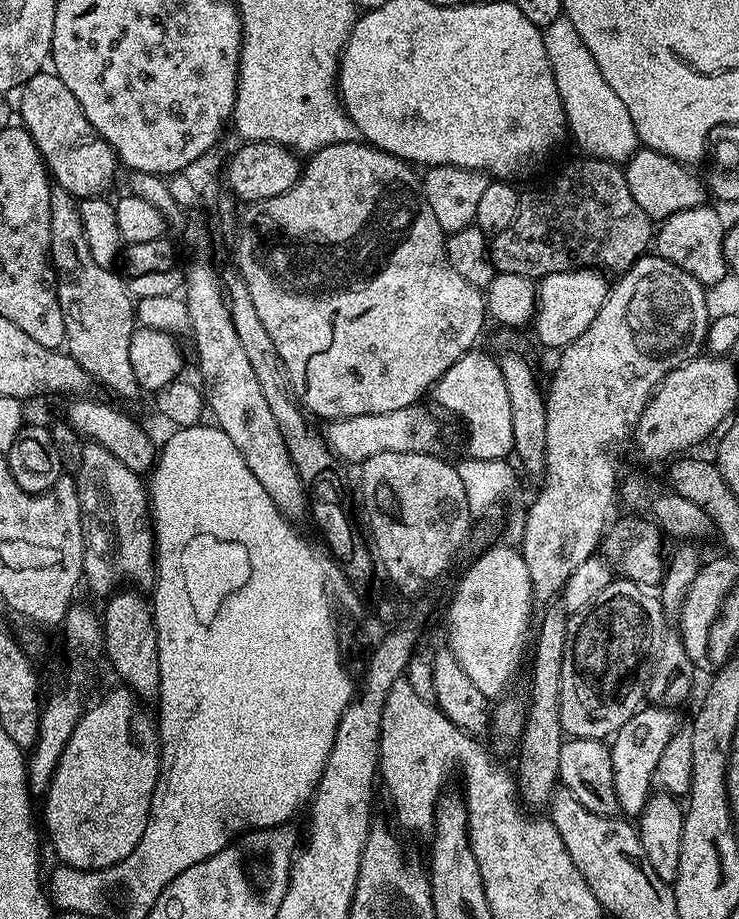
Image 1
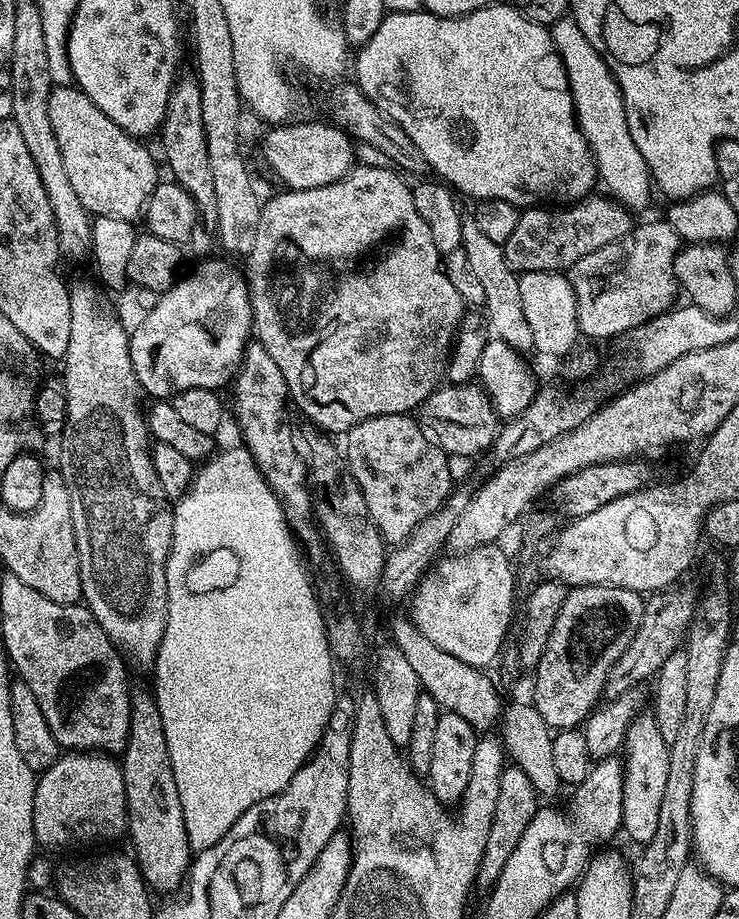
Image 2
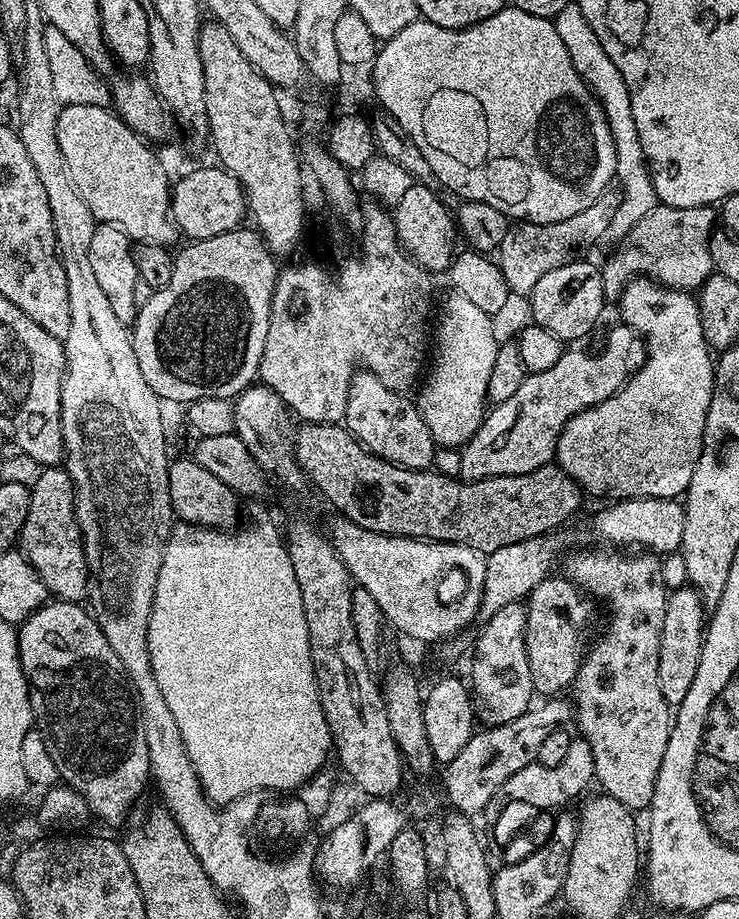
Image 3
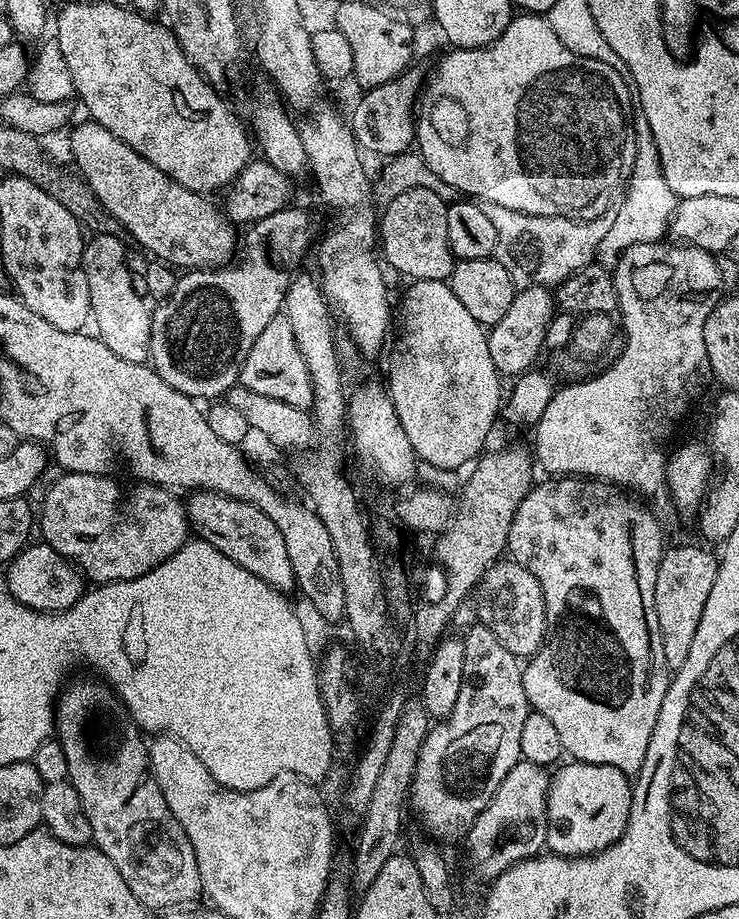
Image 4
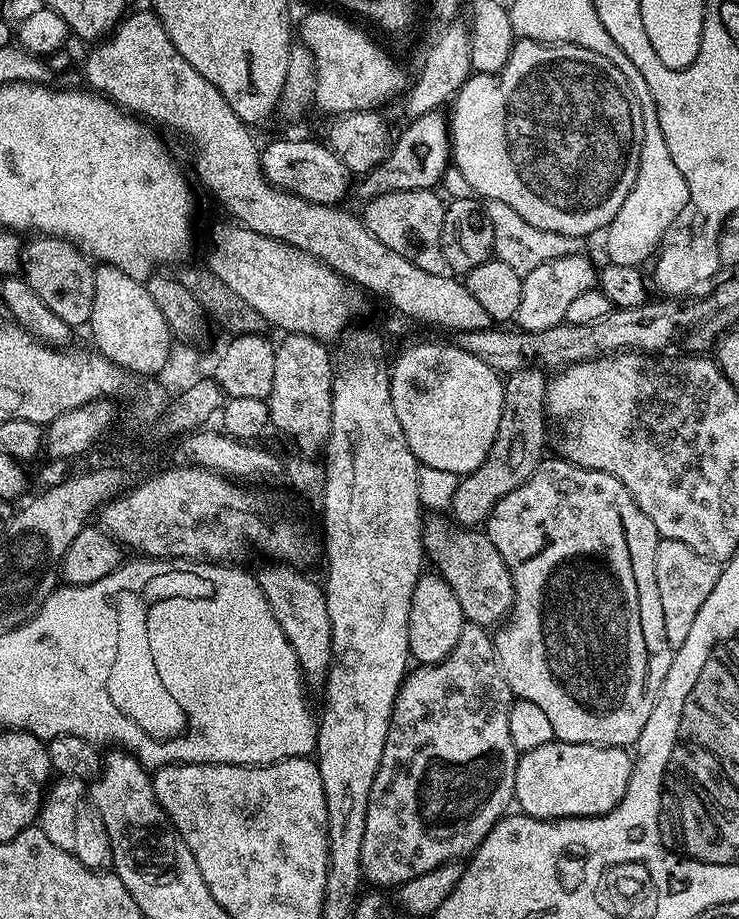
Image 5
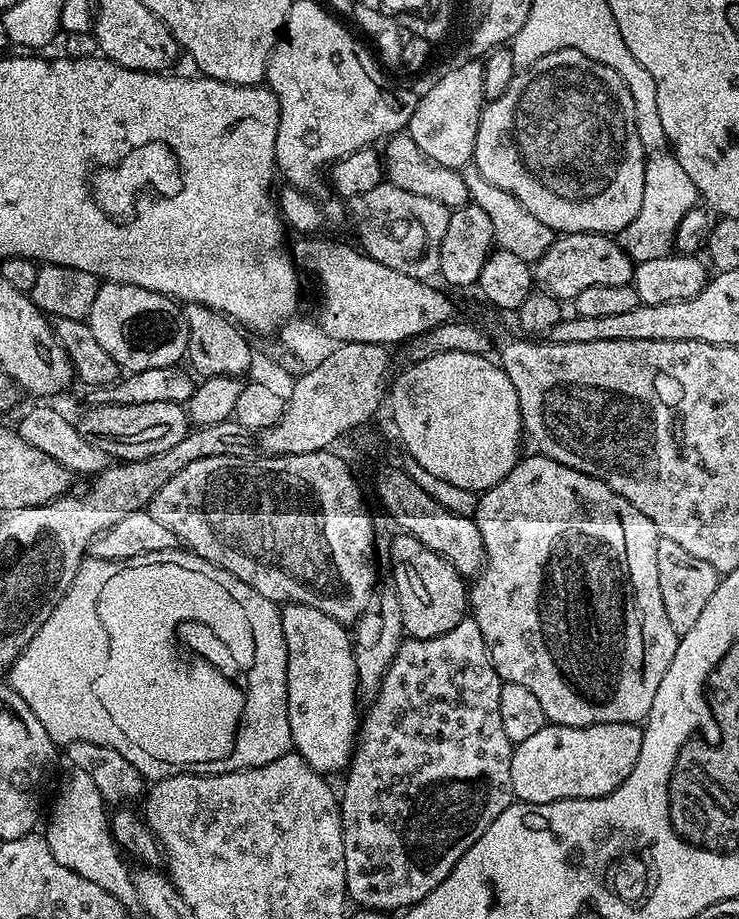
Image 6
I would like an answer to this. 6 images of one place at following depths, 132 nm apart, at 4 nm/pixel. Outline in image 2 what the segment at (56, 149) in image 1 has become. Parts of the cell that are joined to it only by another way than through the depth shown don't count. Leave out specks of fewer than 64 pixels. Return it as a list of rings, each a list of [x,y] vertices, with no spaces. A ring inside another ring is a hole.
[[[75,86],[53,87],[50,122],[58,138],[58,150],[62,150],[66,175],[89,214],[139,221],[158,183],[156,160],[140,145],[143,143],[126,134],[122,126],[110,122],[110,118]]]

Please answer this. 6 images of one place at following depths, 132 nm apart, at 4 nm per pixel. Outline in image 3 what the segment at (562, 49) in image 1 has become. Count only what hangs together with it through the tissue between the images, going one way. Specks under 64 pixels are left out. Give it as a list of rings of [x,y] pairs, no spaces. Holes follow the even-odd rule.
[[[569,2],[565,6],[560,13],[557,14],[554,18],[554,23],[556,29],[558,30],[558,38],[562,38],[562,46],[566,46],[566,54],[570,54],[570,62],[574,62],[574,70],[578,70],[580,72],[581,78],[588,83],[588,87],[592,89],[592,92],[595,94],[597,100],[600,101],[604,106],[604,113],[606,114],[606,118],[608,119],[608,125],[612,130],[612,137],[614,138],[614,142],[616,143],[616,180],[618,181],[618,188],[620,191],[624,193],[624,197],[622,198],[622,206],[619,207],[617,213],[615,213],[615,217],[611,219],[610,228],[608,230],[608,234],[606,237],[607,243],[612,243],[612,246],[619,245],[620,241],[625,240],[626,237],[630,234],[632,230],[634,230],[634,226],[638,222],[642,222],[642,218],[646,218],[646,214],[650,214],[650,210],[654,210],[657,206],[656,199],[656,191],[654,190],[654,186],[652,185],[652,174],[648,171],[648,162],[644,158],[644,151],[642,150],[642,142],[638,138],[638,126],[634,126],[634,114],[630,110],[630,94],[628,93],[628,87],[626,86],[626,82],[622,78],[622,74],[618,70],[618,66],[614,66],[614,62],[610,62],[610,54],[606,54],[606,50],[602,46],[602,42],[598,38],[598,34],[594,34],[594,30],[590,26],[590,22],[586,22],[586,14],[582,14],[582,10],[579,6],[574,2]]]

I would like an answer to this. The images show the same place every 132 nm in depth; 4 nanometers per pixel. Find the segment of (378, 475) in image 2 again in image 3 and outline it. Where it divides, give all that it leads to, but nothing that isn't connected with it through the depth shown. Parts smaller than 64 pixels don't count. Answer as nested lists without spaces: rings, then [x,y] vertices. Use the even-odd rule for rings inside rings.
[[[358,370],[350,382],[343,423],[352,433],[352,437],[374,455],[403,468],[428,470],[433,467],[438,445],[432,439],[419,407],[413,401],[411,404],[408,398],[407,395],[382,386],[382,382],[374,373]]]

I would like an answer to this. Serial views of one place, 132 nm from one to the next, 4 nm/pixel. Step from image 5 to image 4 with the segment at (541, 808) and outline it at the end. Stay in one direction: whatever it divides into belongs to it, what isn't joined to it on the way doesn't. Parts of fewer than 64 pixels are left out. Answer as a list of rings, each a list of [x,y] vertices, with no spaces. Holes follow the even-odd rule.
[[[581,760],[567,763],[561,763],[548,781],[547,851],[557,856],[591,856],[610,847],[626,830],[633,781],[614,766]]]

